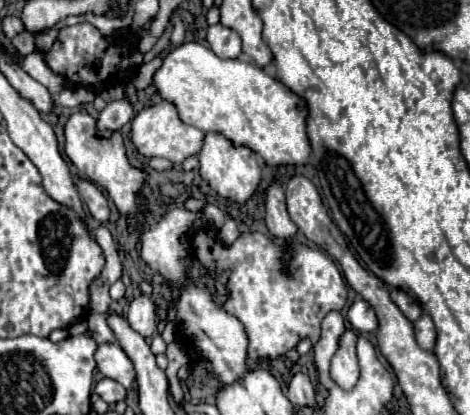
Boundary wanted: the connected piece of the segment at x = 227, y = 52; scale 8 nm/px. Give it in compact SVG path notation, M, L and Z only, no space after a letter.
M222 23L208 27L206 41L208 41L210 49L222 59L234 59L242 51L240 49L242 41L240 41L238 33L234 33L234 29L230 29L230 27L224 27Z

